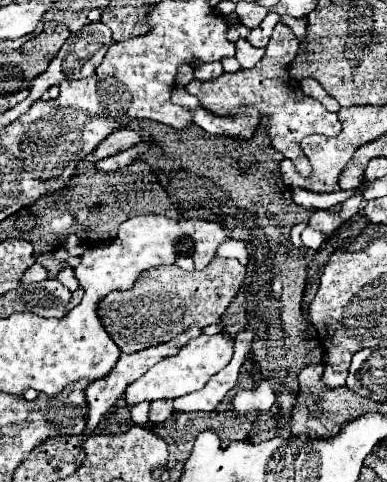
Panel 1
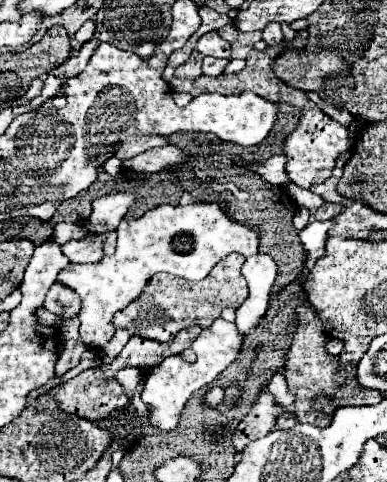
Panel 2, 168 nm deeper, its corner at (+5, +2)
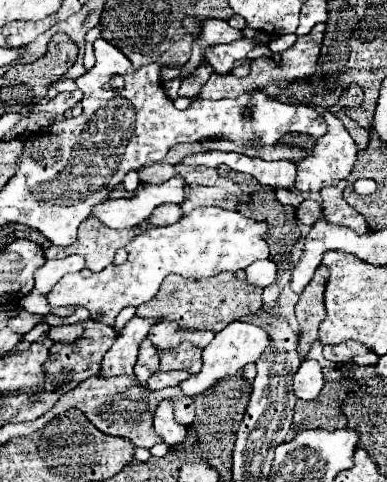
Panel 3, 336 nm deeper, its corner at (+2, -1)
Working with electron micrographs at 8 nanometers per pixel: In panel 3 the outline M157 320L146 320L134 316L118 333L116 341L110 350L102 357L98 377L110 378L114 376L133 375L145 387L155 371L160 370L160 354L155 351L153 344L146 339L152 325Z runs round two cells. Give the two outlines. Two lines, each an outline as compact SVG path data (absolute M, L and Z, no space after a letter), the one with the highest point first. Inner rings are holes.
M136 316L130 319L125 328L118 333L111 349L104 353L101 368L98 369L98 377L129 376L131 378L139 346L145 340L151 326L157 323L157 320L146 320Z
M145 338L139 346L137 361L134 366L134 379L145 387L155 371L160 370L160 354L155 351L153 344Z

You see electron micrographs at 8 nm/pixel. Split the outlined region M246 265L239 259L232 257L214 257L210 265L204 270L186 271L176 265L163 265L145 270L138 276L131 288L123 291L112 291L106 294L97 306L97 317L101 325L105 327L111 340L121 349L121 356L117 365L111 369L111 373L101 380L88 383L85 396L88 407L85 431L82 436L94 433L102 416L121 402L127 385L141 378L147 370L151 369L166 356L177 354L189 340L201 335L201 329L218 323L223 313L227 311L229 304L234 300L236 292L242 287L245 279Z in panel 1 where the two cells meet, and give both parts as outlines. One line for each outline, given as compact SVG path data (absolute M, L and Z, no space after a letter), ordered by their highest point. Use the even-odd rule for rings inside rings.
M214 257L204 270L193 269L190 272L176 265L157 266L142 272L131 288L106 294L98 303L97 317L122 353L135 354L145 348L169 342L174 336L192 326L203 329L218 323L230 302L234 300L236 292L242 287L245 274L246 265L232 257Z
M192 326L187 328L178 336L174 336L169 342L164 342L163 344L157 344L157 346L151 346L150 348L145 348L145 350L140 350L135 352L135 354L125 354L122 353L117 365L111 369L111 373L101 380L96 380L95 382L88 383L85 390L85 396L88 407L88 414L86 417L86 427L85 431L82 432L82 436L86 436L94 433L95 427L99 425L99 421L102 420L102 416L111 409L115 407L119 402L121 402L122 397L124 396L127 385L135 382L138 378L141 378L147 370L151 369L154 364L157 364L162 358L166 356L174 356L177 354L185 344L189 343L189 340L201 335L201 329Z

